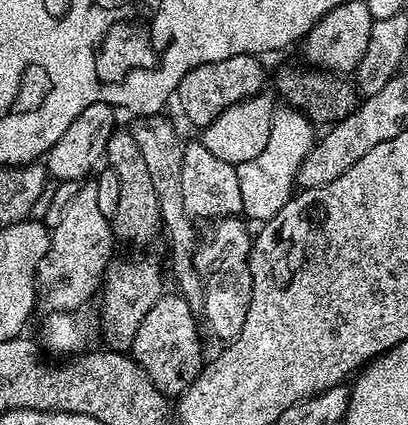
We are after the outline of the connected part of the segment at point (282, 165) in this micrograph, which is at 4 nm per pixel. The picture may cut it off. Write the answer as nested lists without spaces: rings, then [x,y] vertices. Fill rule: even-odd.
[[[287,105],[275,108],[271,119],[270,137],[262,153],[252,161],[238,166],[238,187],[241,188],[241,212],[256,220],[256,223],[269,221],[293,196],[298,167],[316,142],[315,126],[306,114]]]

